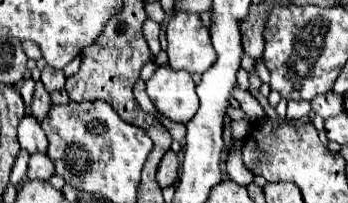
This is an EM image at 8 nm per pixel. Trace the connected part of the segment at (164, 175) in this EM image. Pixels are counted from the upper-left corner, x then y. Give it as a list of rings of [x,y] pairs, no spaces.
[[[173,151],[165,153],[161,163],[159,163],[159,169],[157,169],[157,183],[159,187],[169,187],[177,181],[177,175],[179,175],[179,161],[177,161],[177,155]]]

